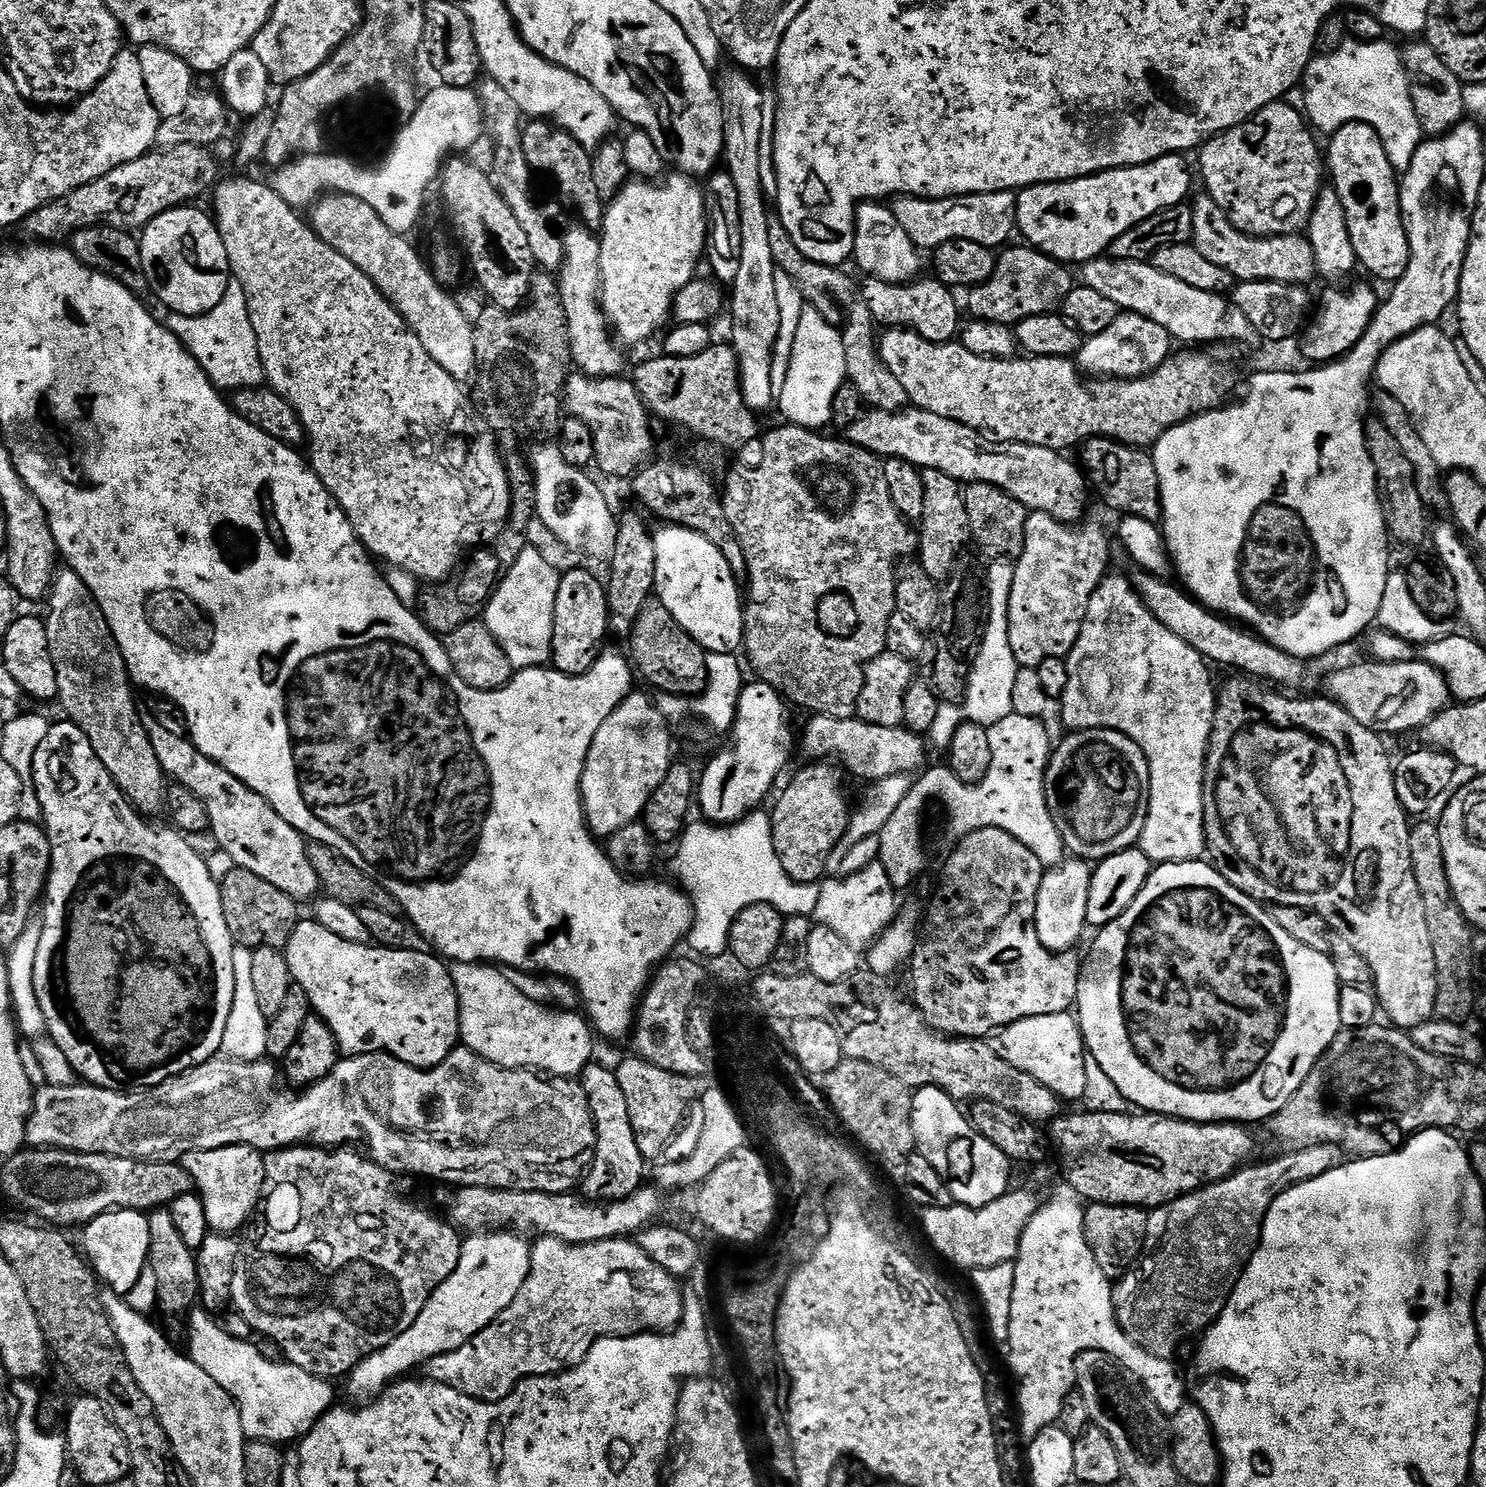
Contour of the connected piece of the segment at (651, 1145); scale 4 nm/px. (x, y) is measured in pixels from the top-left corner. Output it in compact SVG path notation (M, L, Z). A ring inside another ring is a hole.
M639 1058L633 1059L629 1068L615 1069L622 1094L626 1094L626 1107L630 1110L630 1126L634 1126L634 1138L638 1138L638 1150L645 1161L659 1161L668 1143L676 1136L688 1107L692 1104L693 1081L670 1070L656 1068Z

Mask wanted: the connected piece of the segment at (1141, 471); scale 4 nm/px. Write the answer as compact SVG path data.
M1093 438L1083 445L1087 483L1091 491L1100 495L1100 500L1112 512L1120 512L1121 517L1137 516L1156 522L1164 515L1160 501L1158 470L1152 461L1151 451L1119 444L1117 440Z

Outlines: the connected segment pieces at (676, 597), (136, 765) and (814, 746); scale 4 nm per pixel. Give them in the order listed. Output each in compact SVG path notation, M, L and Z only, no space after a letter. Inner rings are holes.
M676 524L660 526L655 529L652 541L654 542L654 554L656 555L656 587L655 595L674 614L674 622L703 646L709 654L726 654L731 656L741 651L744 643L744 610L742 603L742 588L739 588L738 578L730 570L730 562L722 558L722 550L710 542L710 538L702 538L689 528L679 528Z
M67 566L57 571L52 591L46 597L47 604L48 616L45 615L43 621L46 638L50 638L50 658L54 658L54 671L58 674L58 704L68 711L67 719L77 724L86 738L90 738L94 754L102 766L106 766L110 778L114 778L121 794L133 808L141 814L156 812L159 808L161 811L166 804L166 777L158 762L158 754L154 754L154 746L150 746L150 738L144 729L144 716L136 709L136 696L132 693L134 684L128 675L122 650L110 630L110 622L106 622L106 614L102 614L94 594L90 594L90 586L86 586L86 582L82 582L82 578Z
M813 715L811 719L804 728L804 737L801 740L799 737L798 740L798 744L804 747L805 754L809 756L809 761L835 762L849 777L857 776L860 780L866 780L865 782L916 774L925 767L926 740L921 733L911 732L903 726L870 726L855 718L839 720L829 716Z

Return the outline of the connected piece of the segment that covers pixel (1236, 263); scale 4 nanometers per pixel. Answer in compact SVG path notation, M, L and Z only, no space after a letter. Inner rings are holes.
M1201 194L1197 200L1191 201L1192 213L1194 214L1194 230L1192 231L1192 243L1195 244L1198 254L1202 258L1207 258L1210 262L1215 262L1217 266L1222 266L1222 270L1230 270L1230 274L1235 276L1237 281L1243 282L1282 282L1283 284L1311 285L1312 279L1317 279L1316 259L1314 250L1310 242L1300 234L1295 236L1251 236L1249 232L1238 230L1230 222L1230 218L1214 202L1214 198L1207 194Z

